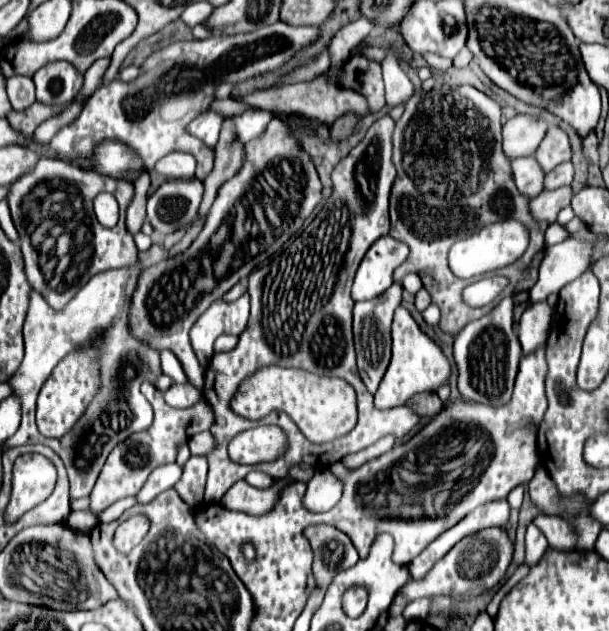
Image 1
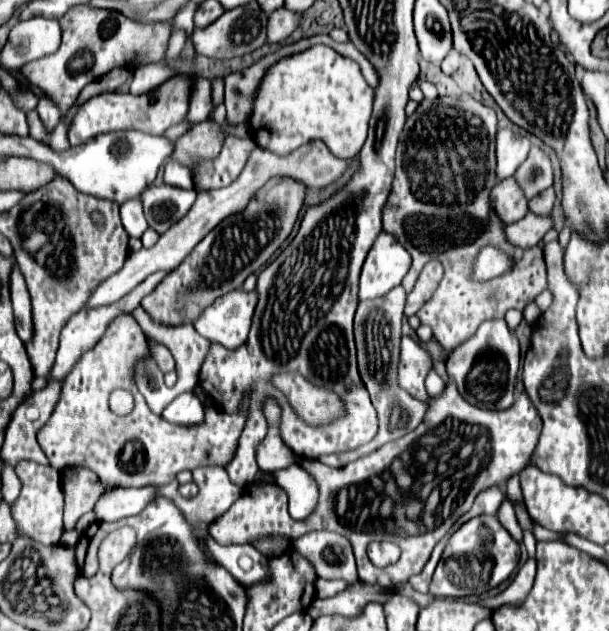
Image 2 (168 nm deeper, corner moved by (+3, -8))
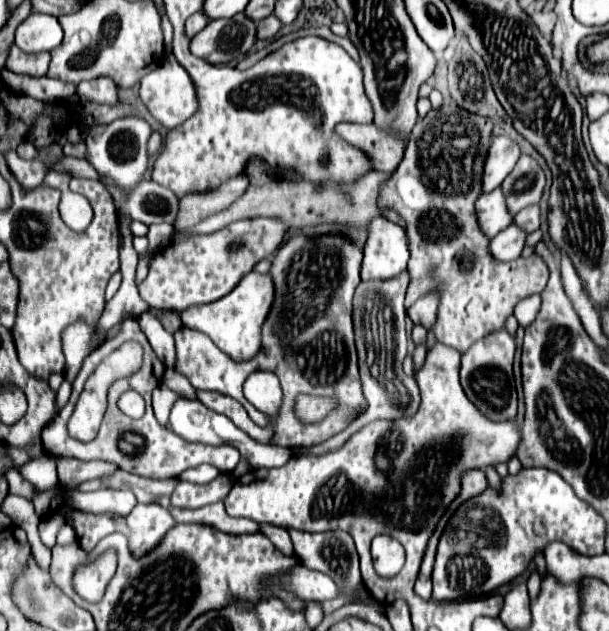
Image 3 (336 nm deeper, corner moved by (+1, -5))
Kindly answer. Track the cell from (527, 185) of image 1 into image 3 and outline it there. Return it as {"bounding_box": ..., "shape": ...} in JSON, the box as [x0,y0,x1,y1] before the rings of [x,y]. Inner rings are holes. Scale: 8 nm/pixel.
{"bounding_box":[476,187,514,239],"shape":[[[502,187],[478,197],[476,215],[478,215],[478,223],[482,231],[490,239],[514,221],[514,215],[506,209],[506,195],[502,193]]]}

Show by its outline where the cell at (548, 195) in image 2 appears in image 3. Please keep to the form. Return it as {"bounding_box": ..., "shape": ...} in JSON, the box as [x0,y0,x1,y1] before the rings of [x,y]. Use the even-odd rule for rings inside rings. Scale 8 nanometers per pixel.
{"bounding_box":[514,205,540,233],"shape":[[[530,205],[514,215],[514,223],[524,231],[532,233],[540,227],[540,205]]]}

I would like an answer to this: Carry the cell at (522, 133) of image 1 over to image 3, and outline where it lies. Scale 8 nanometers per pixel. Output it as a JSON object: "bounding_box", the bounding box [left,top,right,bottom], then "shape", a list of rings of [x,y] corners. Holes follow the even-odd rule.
{"bounding_box":[484,135,520,193],"shape":[[[506,135],[494,137],[484,169],[484,193],[502,185],[502,181],[512,173],[520,157],[520,147]]]}

